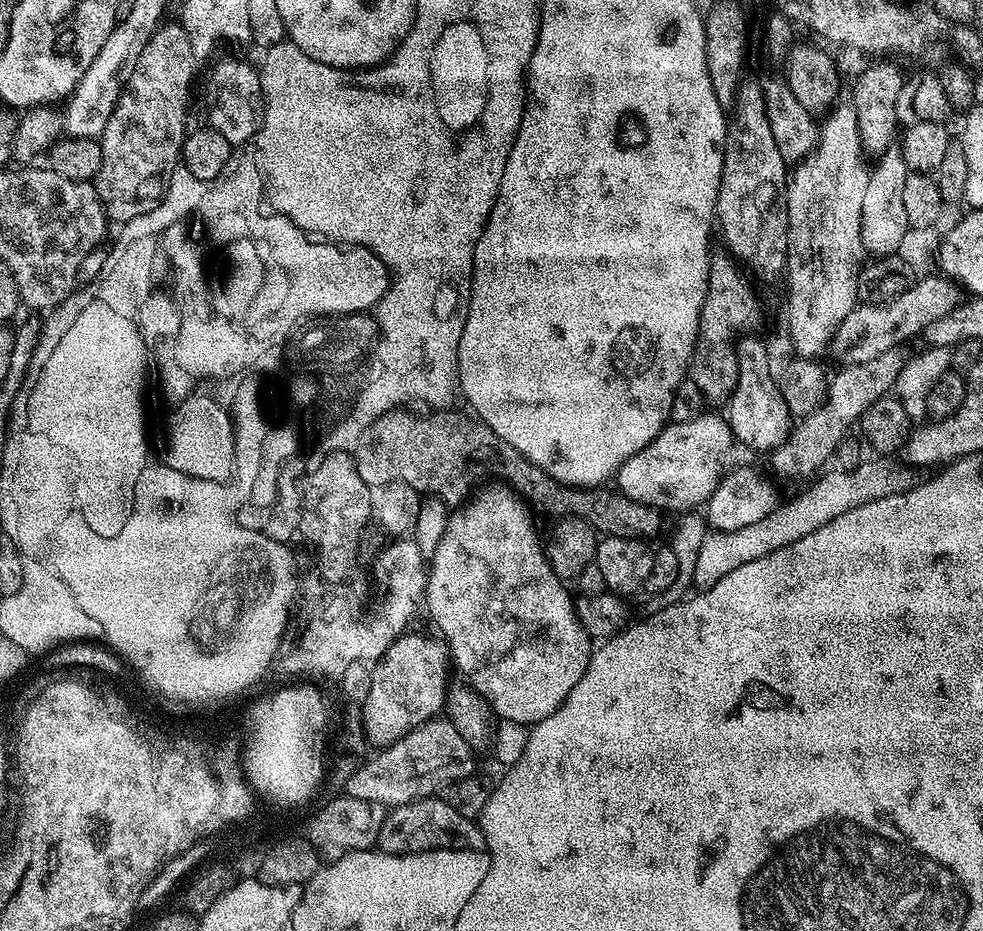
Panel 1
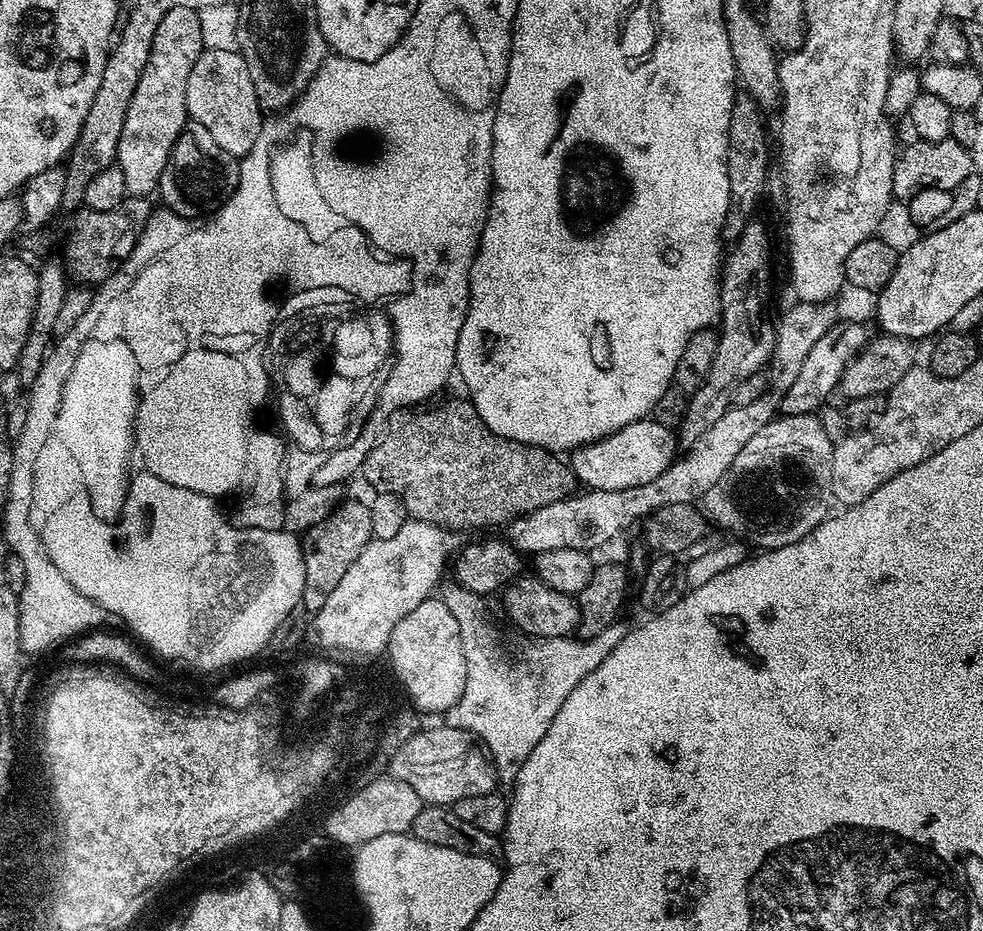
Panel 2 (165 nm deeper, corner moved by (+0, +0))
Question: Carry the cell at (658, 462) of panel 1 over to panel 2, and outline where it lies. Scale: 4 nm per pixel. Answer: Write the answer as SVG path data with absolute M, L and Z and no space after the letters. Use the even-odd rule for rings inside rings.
M636 420L607 439L597 440L594 445L575 451L570 458L570 467L577 481L581 485L588 484L584 486L592 490L617 492L646 486L646 482L654 482L654 478L658 478L677 459L676 440L678 444L677 433L656 420Z

